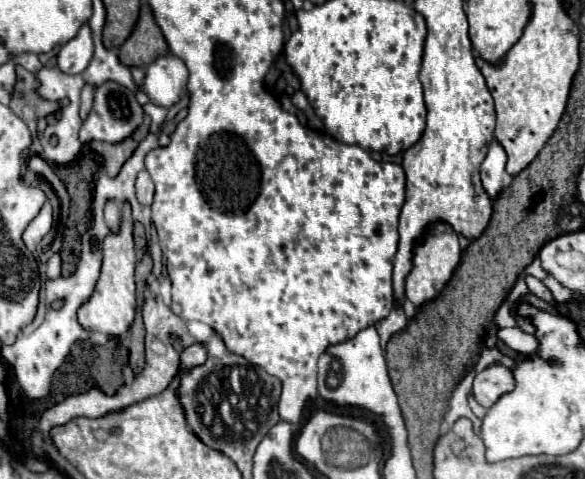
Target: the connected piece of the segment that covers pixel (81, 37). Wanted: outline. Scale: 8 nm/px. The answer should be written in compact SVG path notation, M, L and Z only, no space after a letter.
M85 23L75 35L75 39L61 45L57 53L57 69L67 75L81 73L89 65L91 57L93 57L93 39L91 39L91 29Z

